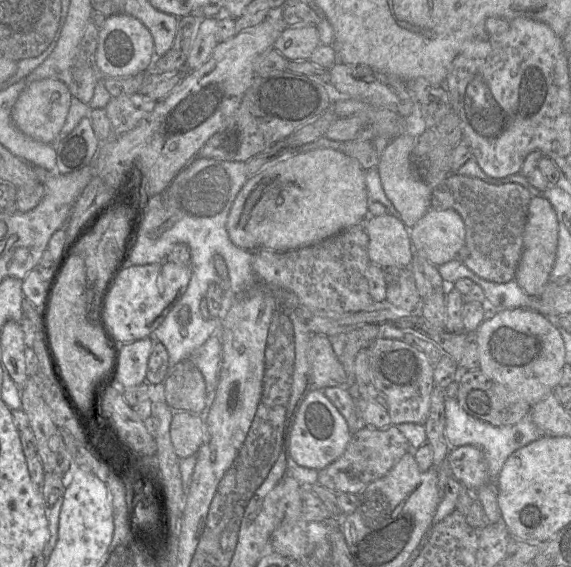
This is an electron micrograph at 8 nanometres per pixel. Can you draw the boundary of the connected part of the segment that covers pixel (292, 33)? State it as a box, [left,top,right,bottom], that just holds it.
[273,27,320,61]

